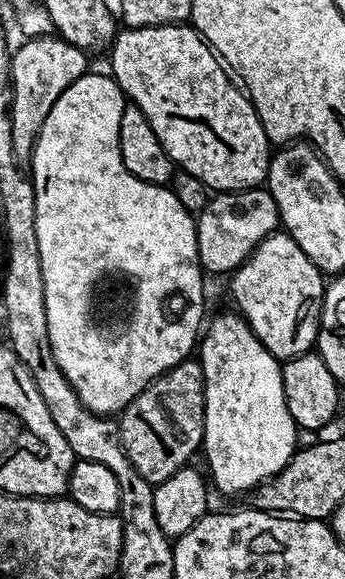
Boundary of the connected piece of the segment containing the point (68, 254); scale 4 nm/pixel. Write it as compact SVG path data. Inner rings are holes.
M92 75L80 76L62 93L58 102L50 106L50 114L46 114L46 122L42 122L38 142L32 151L30 175L36 195L36 229L38 230L38 254L42 258L42 282L46 292L46 326L50 334L50 346L54 350L54 358L81 402L95 415L111 417L113 414L123 412L124 407L139 392L142 392L146 385L157 380L163 372L169 372L171 368L193 355L198 337L202 332L202 321L205 319L204 279L206 276L200 267L196 249L196 221L193 213L187 212L182 202L174 198L171 187L163 184L147 184L134 178L134 174L126 170L118 146L118 126L122 122L122 110L126 97L111 75Z

